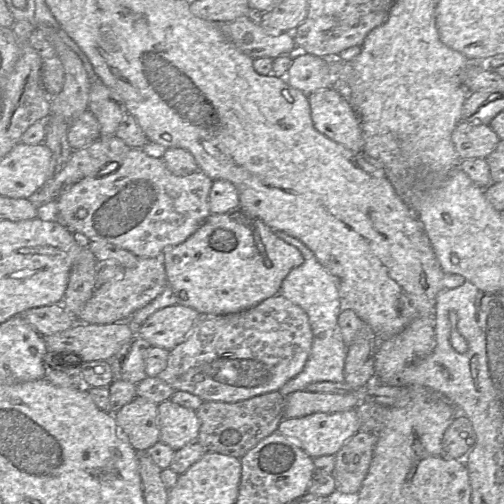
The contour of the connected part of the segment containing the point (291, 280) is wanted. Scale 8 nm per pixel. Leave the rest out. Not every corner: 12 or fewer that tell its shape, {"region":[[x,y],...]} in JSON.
{"region":[[300,240],[303,263],[279,294],[307,313],[313,333],[304,368],[279,389],[343,382],[348,346],[336,278]]}

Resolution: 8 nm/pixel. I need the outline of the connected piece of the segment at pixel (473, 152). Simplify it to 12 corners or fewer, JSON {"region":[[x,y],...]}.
{"region":[[461,120],[452,141],[461,160],[486,159],[500,138],[490,125]]}

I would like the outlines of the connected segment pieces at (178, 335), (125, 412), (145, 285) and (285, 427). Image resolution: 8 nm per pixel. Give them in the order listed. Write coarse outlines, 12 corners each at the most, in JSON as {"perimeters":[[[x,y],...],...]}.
{"perimeters":[[[175,304],[136,329],[151,346],[171,350],[191,332],[198,313]],[[135,397],[114,416],[138,453],[160,441],[158,404]],[[162,257],[97,285],[77,323],[126,322],[168,285]],[[355,409],[283,418],[309,456],[335,455],[358,431]]]}

